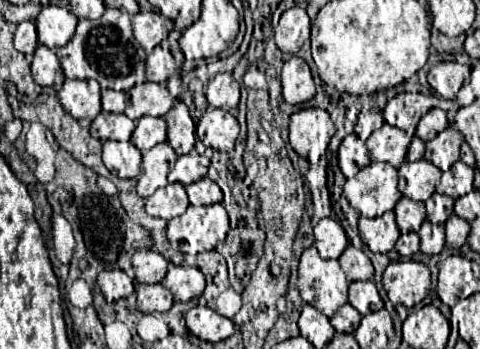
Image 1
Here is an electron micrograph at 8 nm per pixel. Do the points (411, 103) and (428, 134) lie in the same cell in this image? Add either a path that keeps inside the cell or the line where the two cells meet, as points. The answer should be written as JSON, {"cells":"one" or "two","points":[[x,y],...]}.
{"cells":"two","points":[[415,135],[422,116],[428,110],[440,108],[446,111]]}

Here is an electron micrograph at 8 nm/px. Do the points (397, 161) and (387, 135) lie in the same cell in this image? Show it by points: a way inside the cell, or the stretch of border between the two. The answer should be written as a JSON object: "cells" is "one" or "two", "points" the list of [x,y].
{"cells":"one","points":[[396,136]]}

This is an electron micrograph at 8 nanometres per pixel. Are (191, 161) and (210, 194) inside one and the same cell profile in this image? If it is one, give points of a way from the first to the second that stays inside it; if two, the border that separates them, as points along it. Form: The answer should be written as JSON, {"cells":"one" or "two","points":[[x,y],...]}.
{"cells":"two","points":[[185,187],[188,186],[188,184],[193,184],[194,182],[200,180],[200,178],[204,178],[204,176],[207,176]]}

